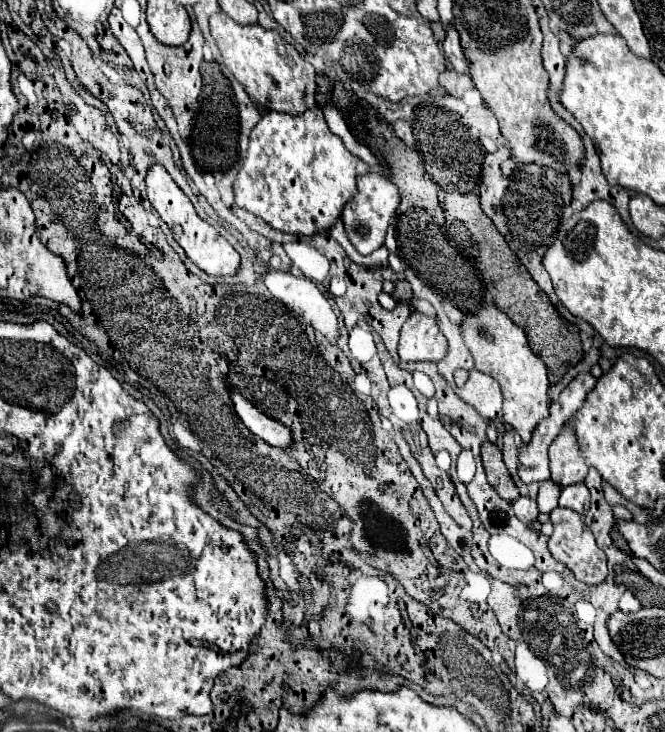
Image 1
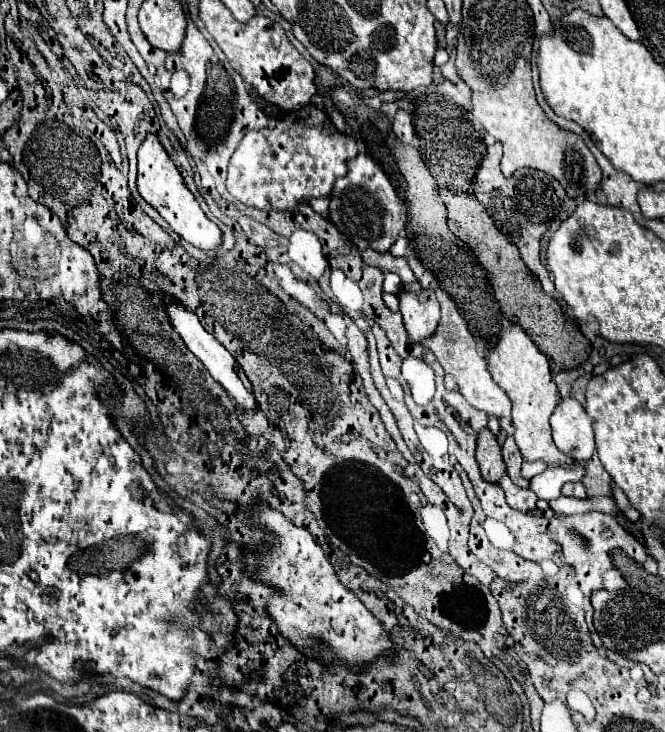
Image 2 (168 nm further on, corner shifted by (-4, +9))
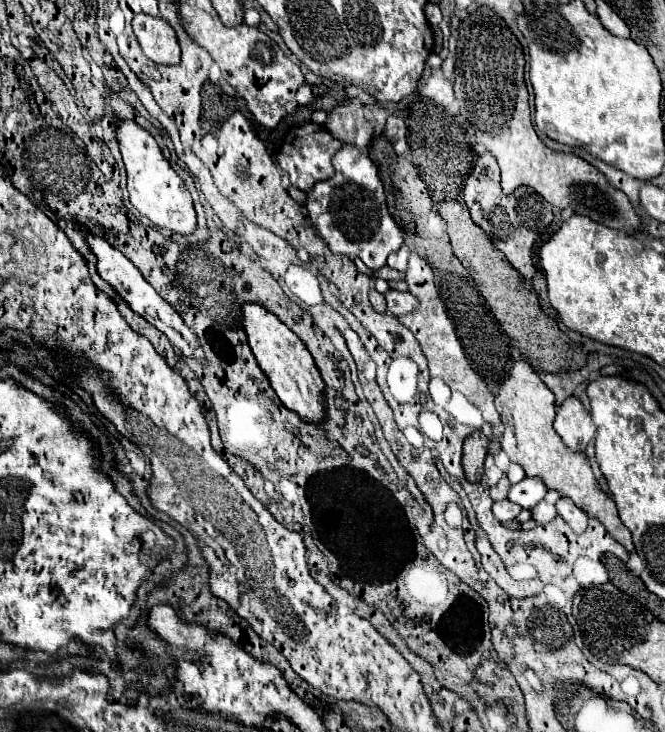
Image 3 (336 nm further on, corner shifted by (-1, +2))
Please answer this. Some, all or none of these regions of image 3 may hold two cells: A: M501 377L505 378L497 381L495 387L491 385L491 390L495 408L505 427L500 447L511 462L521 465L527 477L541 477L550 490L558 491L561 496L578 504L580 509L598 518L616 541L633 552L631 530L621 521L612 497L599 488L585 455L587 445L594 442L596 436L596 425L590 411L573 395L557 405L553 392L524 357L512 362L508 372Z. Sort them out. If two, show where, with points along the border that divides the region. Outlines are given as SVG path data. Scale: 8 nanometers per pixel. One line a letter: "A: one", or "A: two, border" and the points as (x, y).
A: two, border (557, 405), (551, 423), (552, 428), (569, 448), (584, 452)

